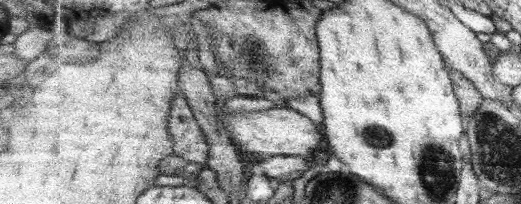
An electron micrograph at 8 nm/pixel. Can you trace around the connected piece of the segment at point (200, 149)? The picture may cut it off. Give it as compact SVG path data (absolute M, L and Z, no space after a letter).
M182 91L174 100L168 124L175 136L175 154L188 162L206 165L210 156L209 144Z

